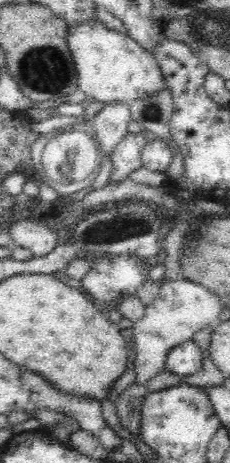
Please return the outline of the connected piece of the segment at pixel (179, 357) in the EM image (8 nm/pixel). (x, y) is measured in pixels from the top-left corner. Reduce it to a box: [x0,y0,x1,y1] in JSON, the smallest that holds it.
[166,341,203,377]

